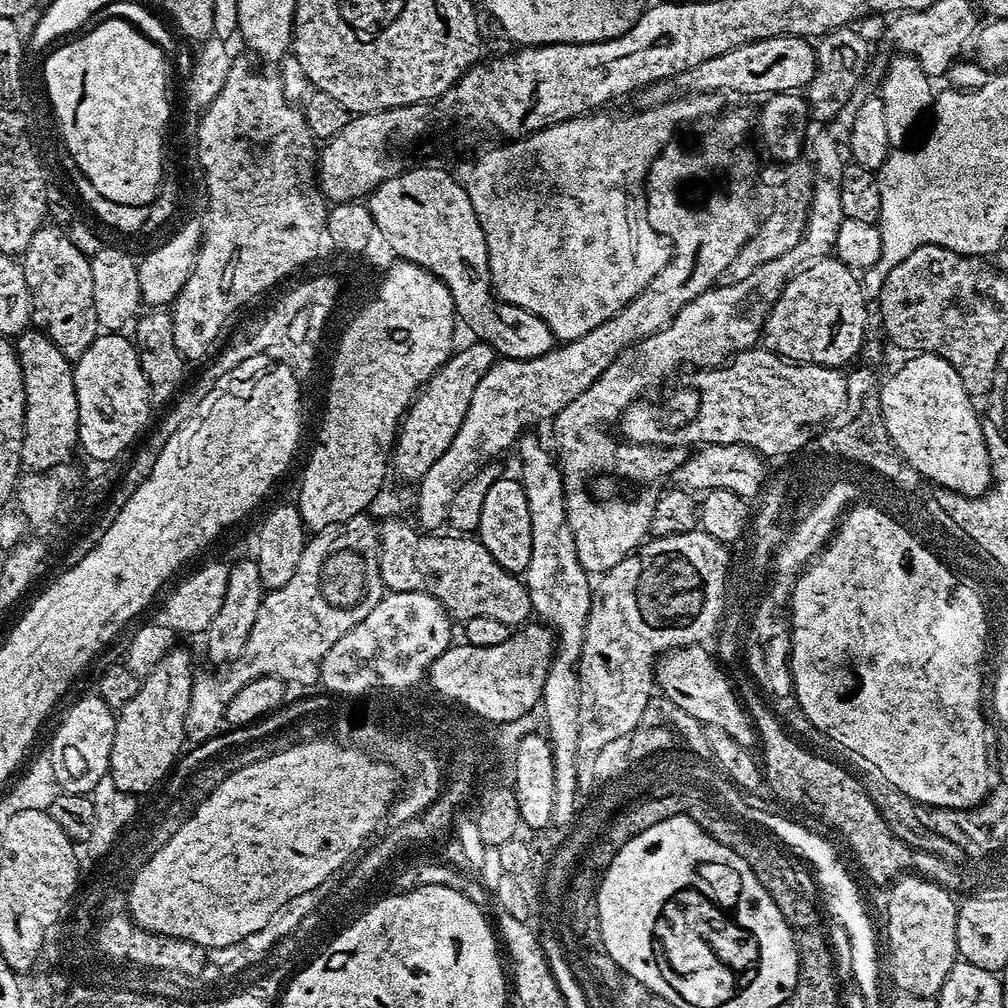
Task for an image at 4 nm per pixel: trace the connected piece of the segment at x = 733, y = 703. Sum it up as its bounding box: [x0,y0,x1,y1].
[658,644,758,749]

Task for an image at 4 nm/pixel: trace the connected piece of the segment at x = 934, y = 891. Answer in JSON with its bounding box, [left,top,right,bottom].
[888,874,956,997]

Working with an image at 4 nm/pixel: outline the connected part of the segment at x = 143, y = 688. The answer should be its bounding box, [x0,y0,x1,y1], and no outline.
[108,646,192,794]

